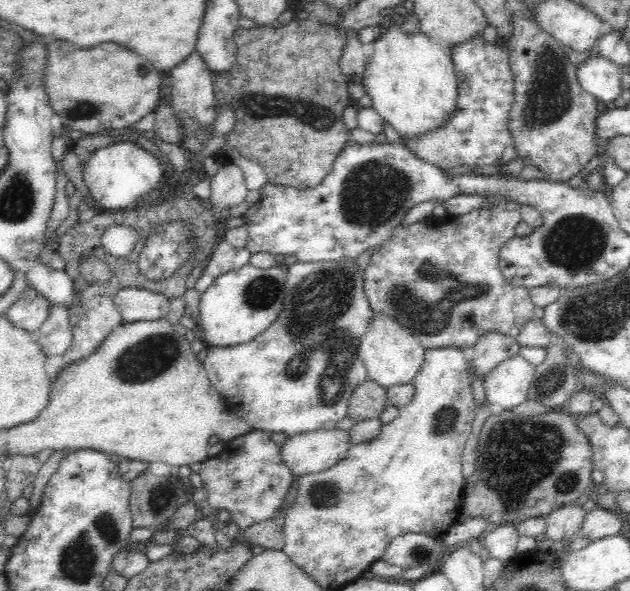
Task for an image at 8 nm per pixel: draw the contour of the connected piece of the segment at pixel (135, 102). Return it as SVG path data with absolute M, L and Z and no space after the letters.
M51 41L47 49L46 75L44 86L55 114L63 123L64 130L74 135L105 134L111 131L126 131L152 113L159 105L159 87L161 73L147 59L137 53L117 45L117 43L101 43L93 49L77 49L73 53L73 45L65 41Z

